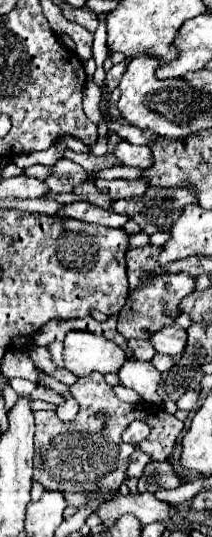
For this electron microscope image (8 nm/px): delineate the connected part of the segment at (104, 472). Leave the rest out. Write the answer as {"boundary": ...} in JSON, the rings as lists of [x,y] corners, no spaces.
{"boundary":[[[93,373],[87,377],[79,377],[77,383],[69,387],[71,395],[79,401],[79,415],[63,423],[57,419],[55,411],[35,411],[35,447],[37,447],[37,471],[33,471],[33,481],[43,485],[47,491],[117,491],[125,479],[125,469],[129,465],[129,457],[137,447],[123,443],[121,433],[125,427],[139,419],[151,427],[149,437],[139,443],[139,449],[151,455],[153,461],[165,461],[175,445],[177,435],[183,431],[183,423],[175,419],[175,415],[163,411],[155,403],[141,401],[137,405],[119,401],[111,385],[105,383],[101,373]]]}

